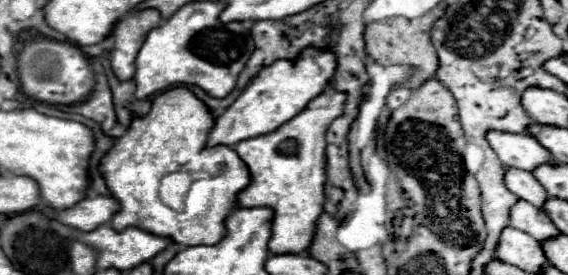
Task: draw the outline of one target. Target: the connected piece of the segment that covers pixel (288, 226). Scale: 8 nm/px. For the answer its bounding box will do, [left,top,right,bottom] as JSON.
[233,92,345,254]

